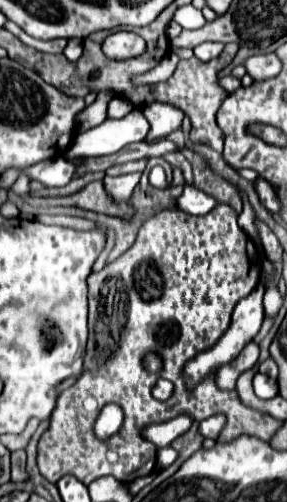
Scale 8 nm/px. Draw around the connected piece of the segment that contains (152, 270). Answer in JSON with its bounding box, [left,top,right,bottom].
[37,204,261,484]

